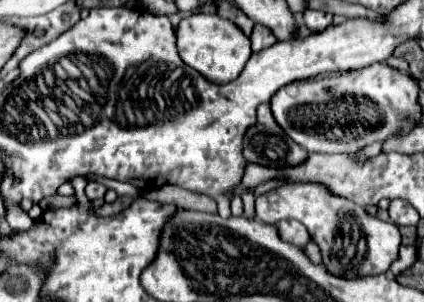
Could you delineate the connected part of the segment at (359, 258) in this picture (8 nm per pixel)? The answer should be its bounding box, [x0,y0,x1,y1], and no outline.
[256,182,400,274]

